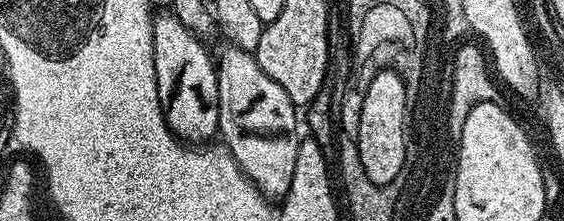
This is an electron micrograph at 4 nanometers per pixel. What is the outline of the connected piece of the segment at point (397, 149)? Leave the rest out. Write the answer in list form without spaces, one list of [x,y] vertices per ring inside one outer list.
[[[387,69],[376,73],[376,77],[372,79],[364,93],[364,105],[360,109],[360,133],[356,140],[358,163],[362,166],[361,174],[379,187],[386,185],[386,179],[394,179],[394,171],[398,171],[398,167],[404,166],[402,155],[405,153],[406,147],[407,119],[405,85],[406,82],[402,80],[402,76],[397,71]]]

